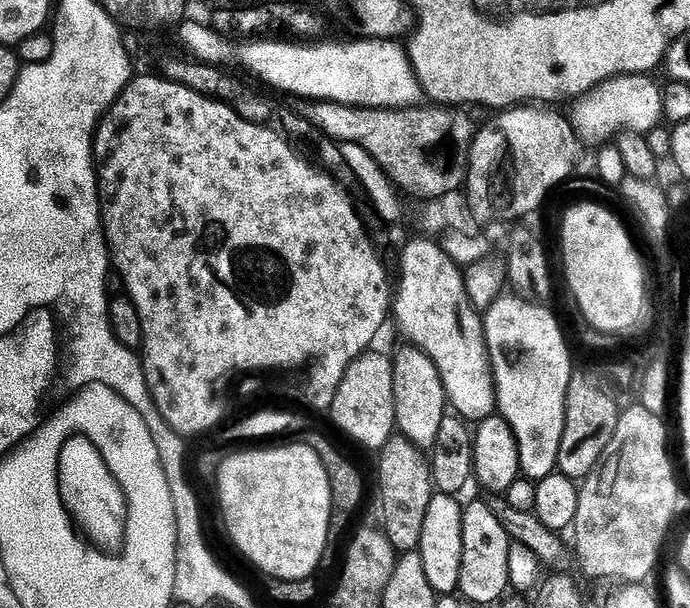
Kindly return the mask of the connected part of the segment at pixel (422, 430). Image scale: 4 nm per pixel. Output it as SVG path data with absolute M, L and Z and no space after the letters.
M412 355L400 356L394 363L392 385L396 399L396 427L399 435L416 449L432 450L439 438L449 401L434 364L423 355Z

